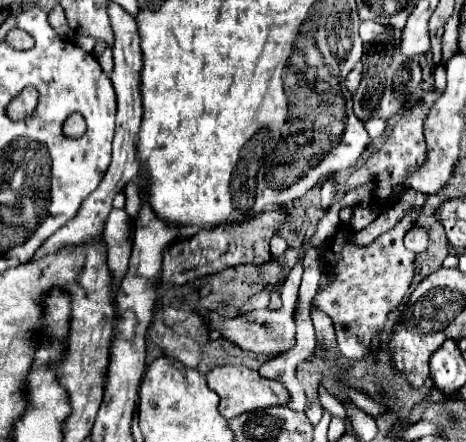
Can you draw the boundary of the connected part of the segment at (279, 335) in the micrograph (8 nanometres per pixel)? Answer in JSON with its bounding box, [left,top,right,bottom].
[210,254,302,354]

